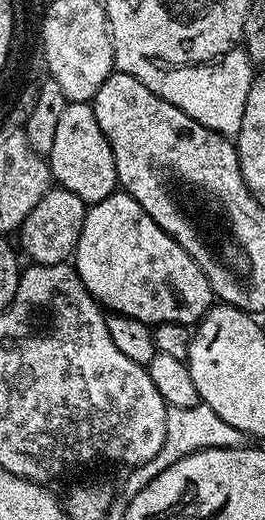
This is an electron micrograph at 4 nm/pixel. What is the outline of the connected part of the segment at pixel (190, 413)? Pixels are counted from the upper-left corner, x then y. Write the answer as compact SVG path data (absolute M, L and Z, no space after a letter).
M200 402L193 408L169 407L167 437L163 441L163 449L159 449L159 453L155 453L151 461L141 463L126 474L129 475L125 479L126 496L139 494L152 479L163 473L163 469L175 465L175 461L179 461L185 455L216 447L244 447L246 443L247 437L242 431L235 429L235 425L227 425L227 421L223 421L223 417L219 417L219 413L215 413L215 409L211 409L205 403Z

